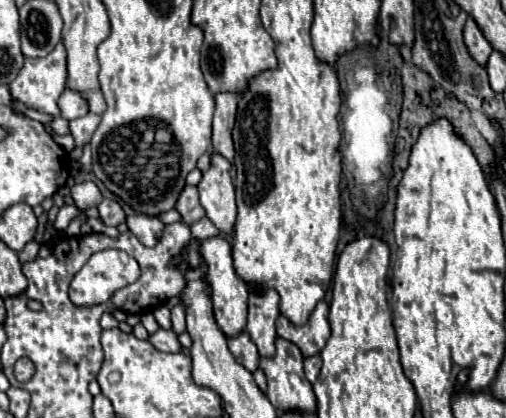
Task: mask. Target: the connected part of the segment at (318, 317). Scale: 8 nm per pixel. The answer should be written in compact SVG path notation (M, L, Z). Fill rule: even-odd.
M320 301L316 305L314 313L310 315L308 323L302 327L296 327L286 317L280 317L276 321L276 331L278 331L278 337L294 343L302 351L304 357L318 355L330 337L328 305L324 301Z

